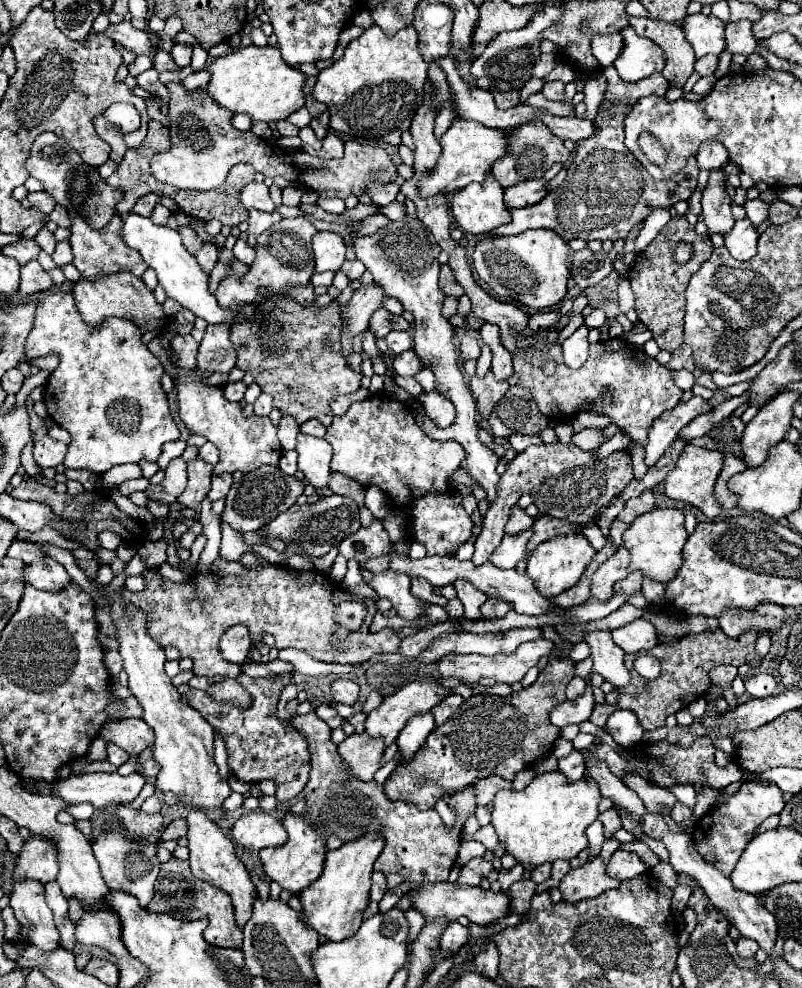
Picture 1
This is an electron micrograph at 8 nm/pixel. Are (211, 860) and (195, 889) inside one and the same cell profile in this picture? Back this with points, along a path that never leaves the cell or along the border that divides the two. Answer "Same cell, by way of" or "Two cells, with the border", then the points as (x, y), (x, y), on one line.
Two cells, with the border (188, 861), (190, 871), (194, 877), (225, 891), (231, 897), (236, 925), (243, 930)

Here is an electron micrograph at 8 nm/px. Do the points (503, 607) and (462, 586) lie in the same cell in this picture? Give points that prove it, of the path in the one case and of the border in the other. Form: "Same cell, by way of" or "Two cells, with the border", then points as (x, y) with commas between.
Two cells, with the border (484, 619), (483, 613), (481, 612), (481, 608), (482, 605), (489, 599), (489, 596)

